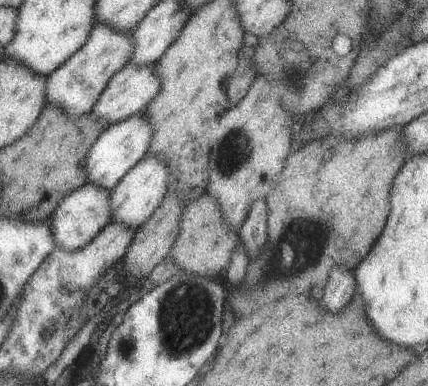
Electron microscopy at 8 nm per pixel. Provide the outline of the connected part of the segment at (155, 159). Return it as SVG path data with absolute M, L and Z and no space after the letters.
M148 154L144 156L118 185L110 192L110 210L112 221L120 222L124 226L130 226L132 230L138 230L160 206L166 197L166 184L168 184L168 164L160 154Z

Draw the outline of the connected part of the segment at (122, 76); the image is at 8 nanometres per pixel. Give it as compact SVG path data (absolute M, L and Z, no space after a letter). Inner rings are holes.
M129 62L125 68L114 74L114 77L106 86L100 98L96 100L96 104L92 106L92 116L98 118L98 120L104 120L104 122L108 122L112 126L116 122L122 122L122 120L130 118L132 114L143 113L146 106L160 92L160 78L154 72L155 64L150 63L146 64L146 66L136 66L136 64Z

